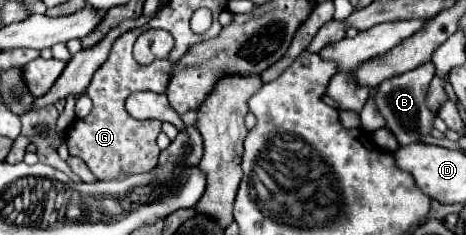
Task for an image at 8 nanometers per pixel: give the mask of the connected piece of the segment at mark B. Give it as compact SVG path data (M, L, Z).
M427 62L415 70L389 78L377 86L377 92L373 96L375 106L377 106L379 114L385 118L385 128L397 138L399 146L421 142L421 136L429 136L429 132L433 128L433 120L437 118L437 114L429 106L425 106L427 88L429 88L433 76L435 76L435 66L433 66L433 62Z

